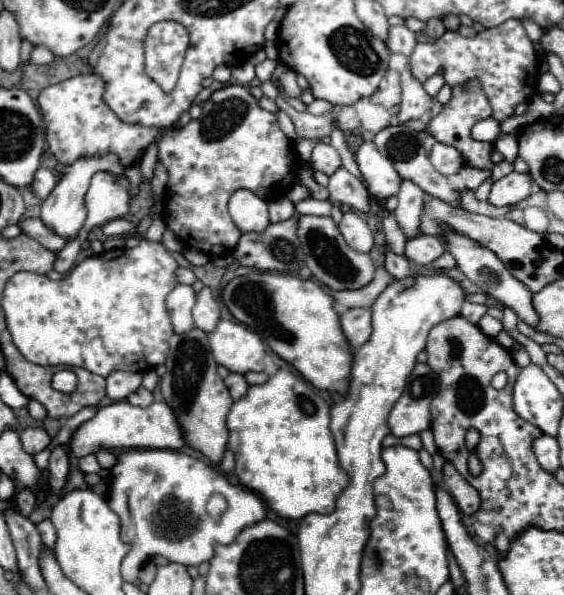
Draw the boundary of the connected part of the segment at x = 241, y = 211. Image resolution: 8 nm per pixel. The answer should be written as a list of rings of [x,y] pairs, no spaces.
[[[245,188],[231,194],[229,214],[241,232],[263,232],[269,226],[267,202]]]

